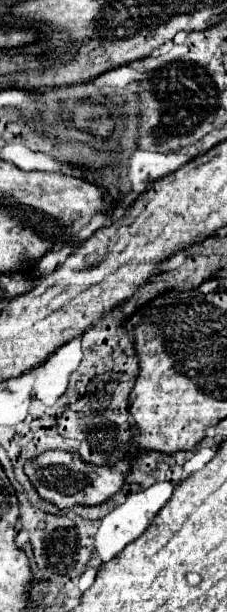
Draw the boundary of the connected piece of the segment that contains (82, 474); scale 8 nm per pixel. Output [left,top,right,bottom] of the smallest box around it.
[25,451,131,509]

